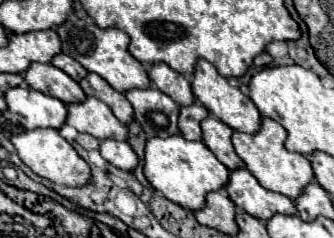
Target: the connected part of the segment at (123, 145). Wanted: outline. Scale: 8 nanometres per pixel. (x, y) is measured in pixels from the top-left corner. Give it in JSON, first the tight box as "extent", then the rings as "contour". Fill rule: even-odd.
{"extent":[99,140,137,170],"contour":[[[101,140],[99,152],[109,164],[113,164],[121,170],[133,170],[137,166],[137,156],[135,156],[135,152],[131,150],[131,146],[127,142]]]}

